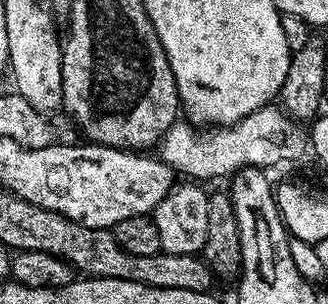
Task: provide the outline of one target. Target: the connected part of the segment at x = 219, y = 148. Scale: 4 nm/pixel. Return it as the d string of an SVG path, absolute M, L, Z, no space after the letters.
M269 106L267 108L259 108L257 112L250 113L246 118L242 118L237 124L227 126L212 126L199 136L195 132L197 129L191 123L184 124L178 122L174 126L170 126L170 130L166 130L164 139L158 145L158 159L164 164L168 164L173 171L181 174L183 177L191 178L196 182L205 182L204 180L212 180L215 176L231 177L242 168L258 168L261 170L269 170L275 164L284 164L287 160L300 160L304 155L309 155L309 133L306 131L303 123L297 122L279 106Z

